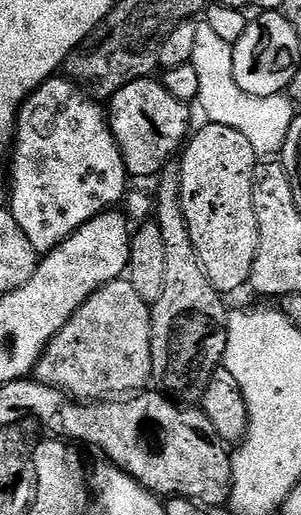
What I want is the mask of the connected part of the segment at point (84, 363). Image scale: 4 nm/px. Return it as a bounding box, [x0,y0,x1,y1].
[34,279,152,401]

